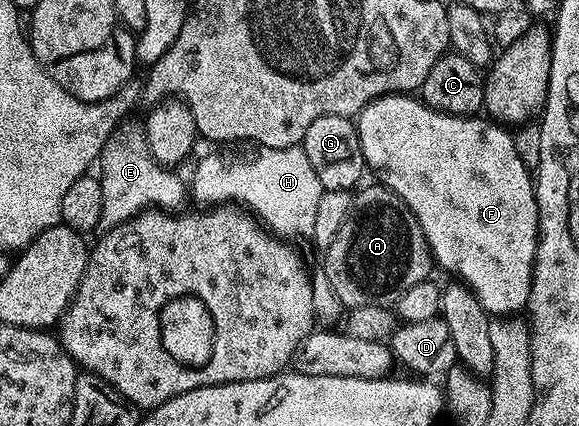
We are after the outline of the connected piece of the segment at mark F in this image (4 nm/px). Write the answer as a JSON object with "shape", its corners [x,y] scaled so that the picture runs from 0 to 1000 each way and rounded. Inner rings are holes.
{"shape":[[[679,221],[656,225],[641,235],[636,246],[618,265],[613,284],[615,312],[622,326],[622,357],[629,364],[629,383],[637,406],[644,404],[648,420],[665,441],[680,446],[694,474],[715,502],[722,531],[729,531],[729,549],[739,570],[739,585],[746,589],[746,608],[760,620],[774,638],[782,638],[786,655],[801,667],[822,692],[826,709],[857,746],[877,746],[886,737],[898,737],[910,725],[912,702],[919,681],[919,627],[926,613],[926,580],[933,566],[933,505],[929,502],[929,474],[926,472],[926,434],[921,406],[905,387],[902,371],[895,371],[895,352],[889,350],[891,322],[872,293],[845,277],[836,268],[820,272],[788,272],[782,263],[760,263],[746,254],[731,235],[712,221]]]}

